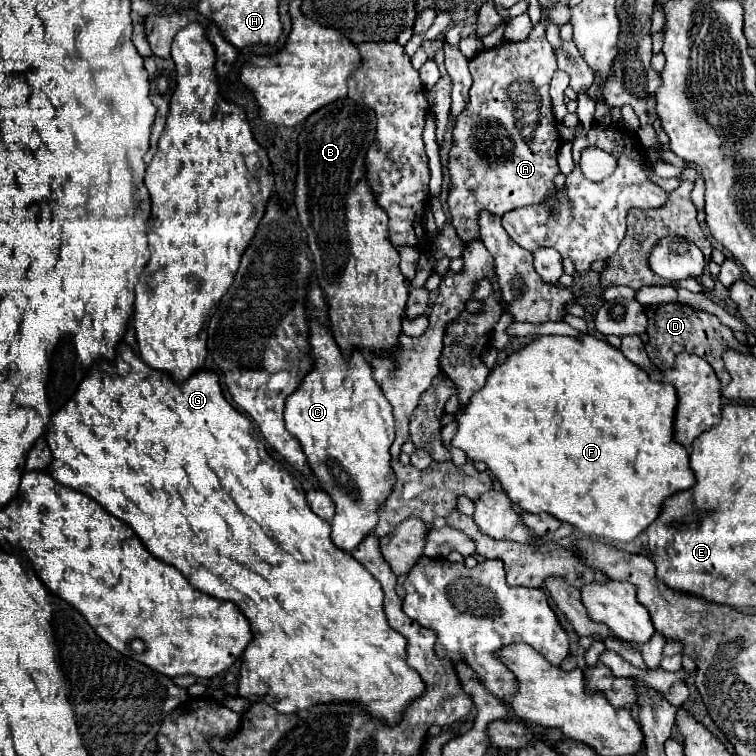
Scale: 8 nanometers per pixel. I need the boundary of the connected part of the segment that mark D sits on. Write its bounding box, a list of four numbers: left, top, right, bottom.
[646,302,750,388]

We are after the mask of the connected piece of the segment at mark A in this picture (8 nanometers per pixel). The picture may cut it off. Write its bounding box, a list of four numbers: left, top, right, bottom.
[448,22,562,244]

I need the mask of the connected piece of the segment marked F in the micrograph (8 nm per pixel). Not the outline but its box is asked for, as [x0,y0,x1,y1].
[452,334,696,542]

